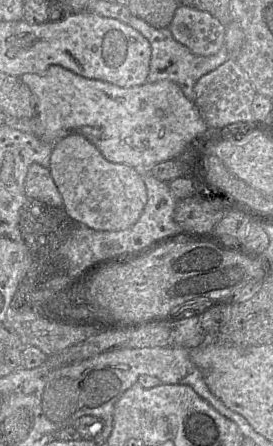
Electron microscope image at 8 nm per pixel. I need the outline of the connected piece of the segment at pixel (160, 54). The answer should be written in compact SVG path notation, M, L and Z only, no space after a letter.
M139 19L139 23L133 23L133 25L131 24L131 27L133 27L133 29L141 33L149 41L151 46L150 67L146 82L153 83L160 80L172 81L180 87L185 97L188 98L190 101L194 101L194 103L195 103L194 87L199 78L215 70L229 59L229 53L225 47L225 38L223 47L216 54L211 56L199 56L192 53L186 46L175 41L167 28L162 29L154 28L141 19Z

